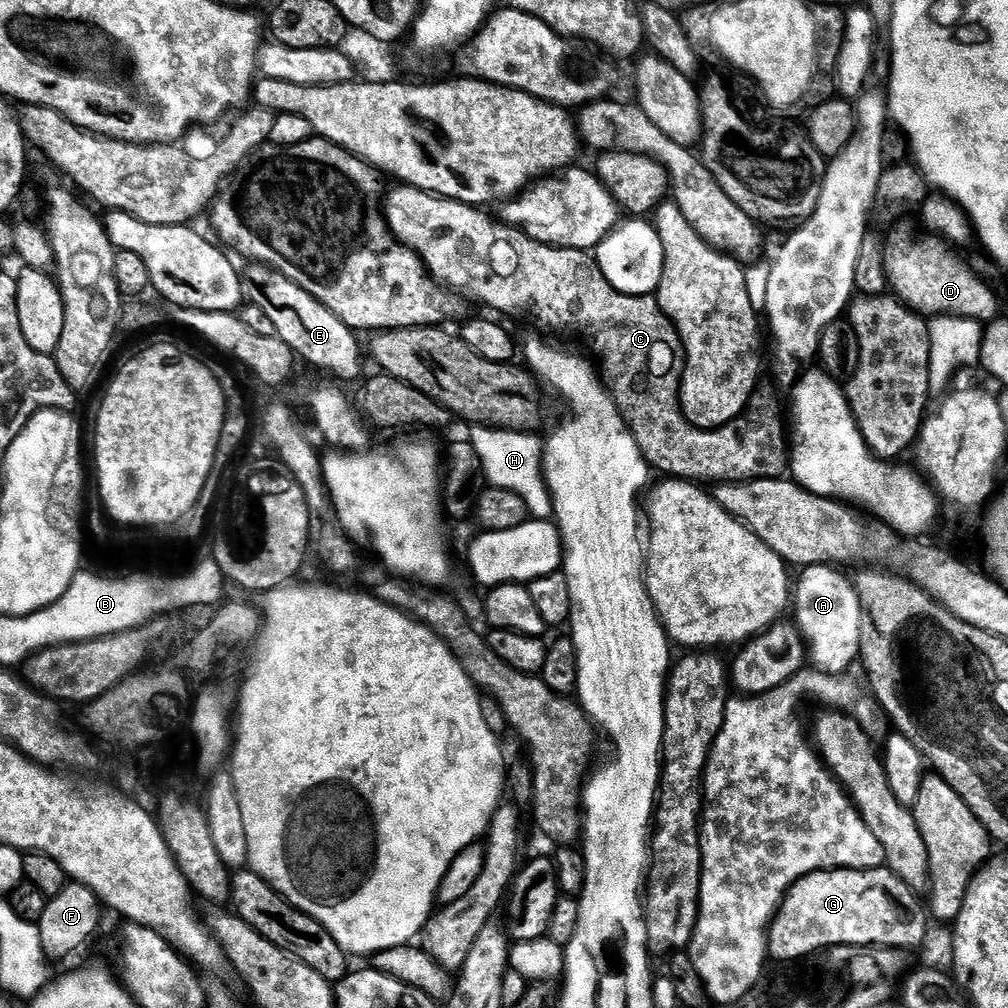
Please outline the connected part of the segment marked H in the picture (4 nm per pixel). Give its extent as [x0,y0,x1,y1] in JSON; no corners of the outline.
[470,426,549,502]

